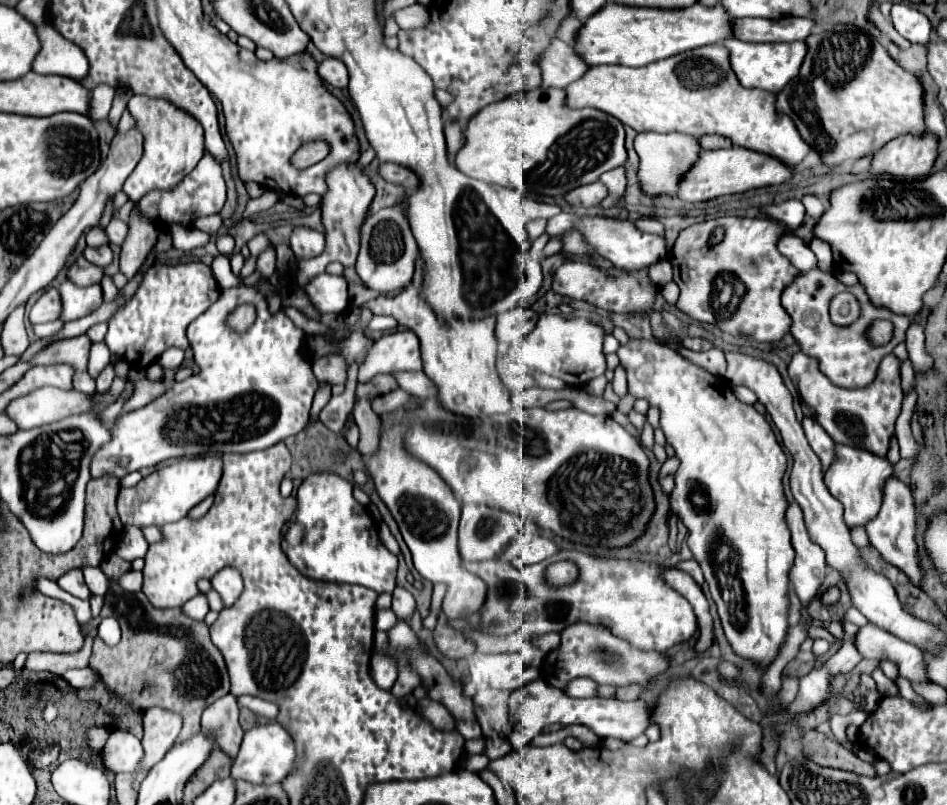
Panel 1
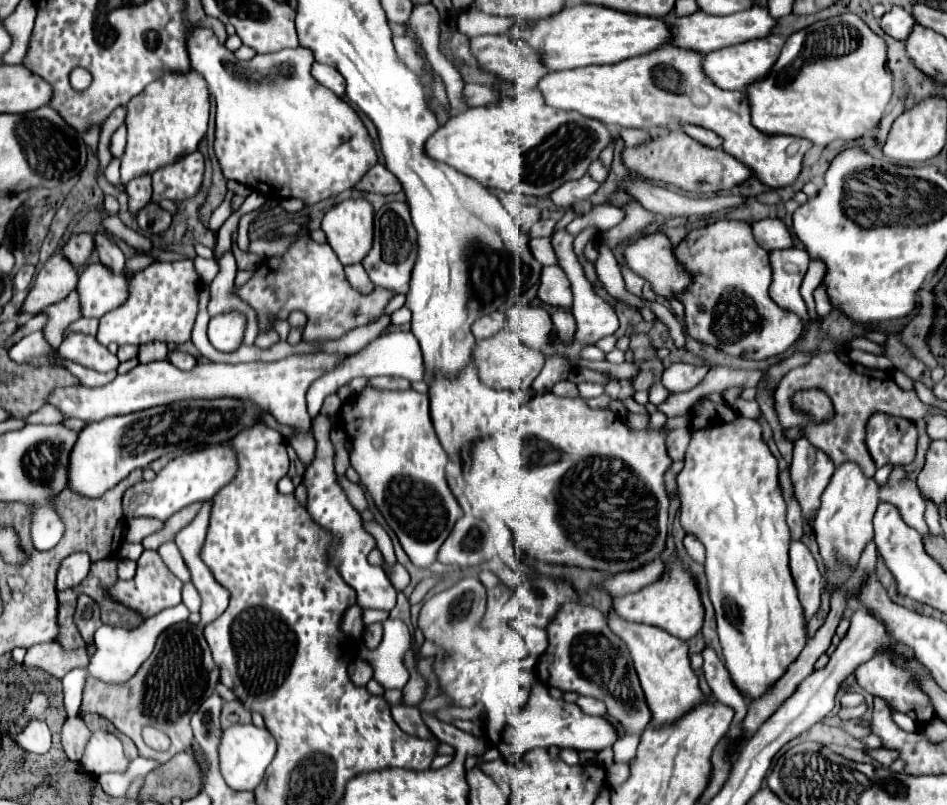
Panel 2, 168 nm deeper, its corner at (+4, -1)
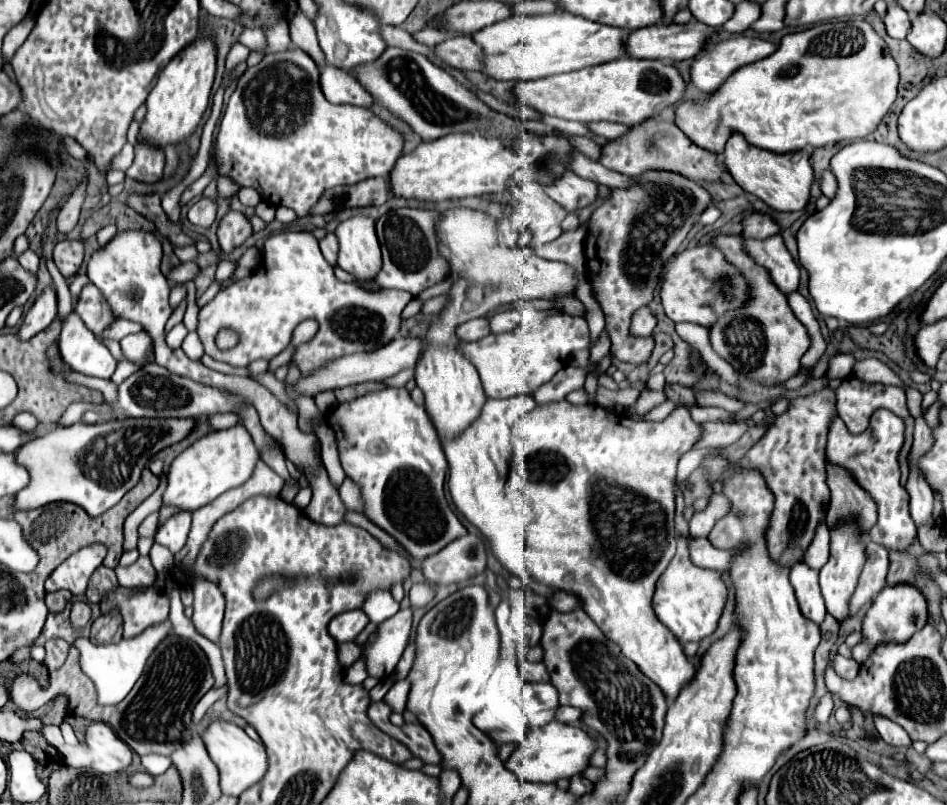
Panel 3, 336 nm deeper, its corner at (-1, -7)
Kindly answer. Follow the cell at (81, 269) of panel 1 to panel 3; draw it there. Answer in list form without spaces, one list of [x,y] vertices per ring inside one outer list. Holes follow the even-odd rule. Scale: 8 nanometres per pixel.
[[[49,287],[49,289],[45,289],[41,293],[41,297],[31,305],[27,315],[23,317],[23,323],[21,323],[19,331],[17,331],[17,337],[21,341],[27,341],[27,339],[35,337],[55,317],[57,317],[57,297],[55,297],[55,289]]]

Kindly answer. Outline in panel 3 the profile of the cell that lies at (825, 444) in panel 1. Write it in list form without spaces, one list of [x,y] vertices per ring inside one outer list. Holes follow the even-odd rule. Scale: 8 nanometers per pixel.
[[[825,521],[819,525],[817,533],[815,533],[815,539],[811,543],[811,547],[807,549],[805,553],[805,563],[811,567],[811,569],[821,569],[827,559],[829,559],[829,549],[831,549],[831,543],[829,543],[829,529],[825,525]]]

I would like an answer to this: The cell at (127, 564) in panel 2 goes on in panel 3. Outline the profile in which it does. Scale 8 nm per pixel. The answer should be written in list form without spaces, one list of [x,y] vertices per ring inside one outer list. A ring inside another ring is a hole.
[[[139,557],[129,567],[117,566],[114,569],[119,585],[127,588],[137,585],[151,585],[155,581],[155,569],[149,561],[149,557]]]

